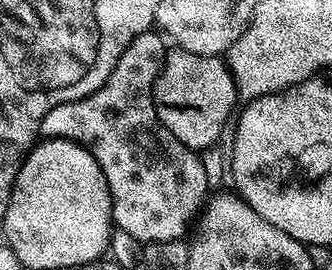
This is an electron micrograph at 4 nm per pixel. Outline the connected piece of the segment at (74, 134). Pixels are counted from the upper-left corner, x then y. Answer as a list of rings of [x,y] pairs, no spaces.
[[[149,32],[139,34],[127,48],[120,53],[120,59],[116,62],[115,68],[110,72],[110,76],[101,84],[98,90],[86,98],[79,98],[73,102],[63,102],[57,106],[52,106],[46,112],[46,116],[40,122],[40,134],[45,139],[49,138],[66,138],[70,142],[76,142],[79,146],[85,146],[98,160],[102,172],[106,176],[106,184],[110,188],[112,197],[112,221],[119,229],[130,232],[140,243],[147,244],[150,242],[161,242],[162,240],[174,240],[175,238],[183,239],[184,233],[188,230],[188,221],[197,217],[198,211],[205,205],[204,198],[204,166],[199,162],[197,151],[189,150],[187,146],[180,145],[156,118],[156,103],[152,101],[152,85],[156,83],[156,78],[160,75],[160,68],[164,64],[164,55],[166,53],[165,39],[159,33]]]

